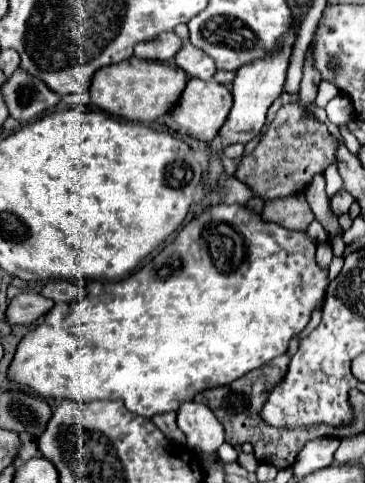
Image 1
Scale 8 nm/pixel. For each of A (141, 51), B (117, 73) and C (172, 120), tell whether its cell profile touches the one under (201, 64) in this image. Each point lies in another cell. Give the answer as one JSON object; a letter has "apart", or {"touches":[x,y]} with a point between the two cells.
{"A":{"touches":[177,52]},"B":{"touches":[182,69]},"C":{"touches":[201,78]}}

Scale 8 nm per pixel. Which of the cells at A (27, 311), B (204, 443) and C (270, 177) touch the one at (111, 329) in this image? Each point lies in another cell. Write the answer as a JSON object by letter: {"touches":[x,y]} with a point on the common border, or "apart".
{"A":{"touches":[42,317]},"B":{"touches":[182,404]},"C":{"touches":[252,210]}}

